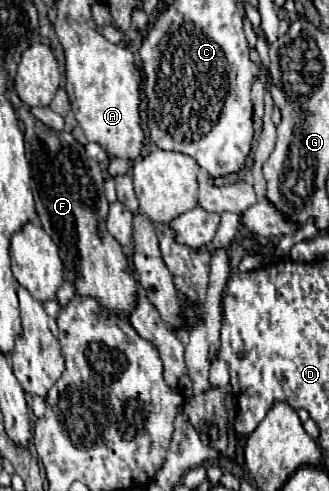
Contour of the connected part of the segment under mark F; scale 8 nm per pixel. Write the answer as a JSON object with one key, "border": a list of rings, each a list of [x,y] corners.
{"border":[[[17,107],[17,115],[25,123],[25,149],[33,171],[37,215],[43,229],[59,247],[65,279],[75,285],[77,295],[91,295],[99,299],[99,305],[123,317],[123,311],[135,303],[139,285],[133,279],[127,255],[105,227],[109,203],[105,199],[105,179],[99,163],[83,157],[85,147],[79,145],[71,133],[49,129],[21,107]]]}

